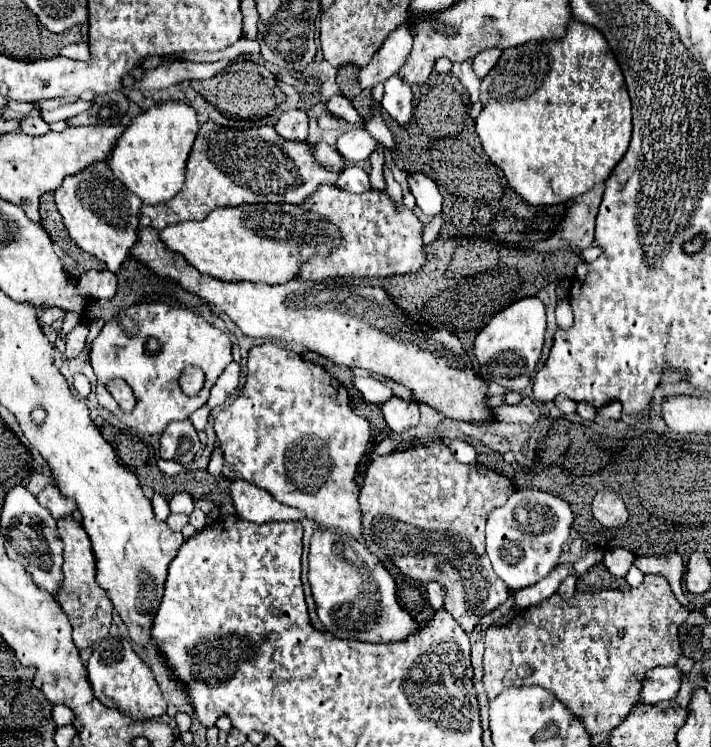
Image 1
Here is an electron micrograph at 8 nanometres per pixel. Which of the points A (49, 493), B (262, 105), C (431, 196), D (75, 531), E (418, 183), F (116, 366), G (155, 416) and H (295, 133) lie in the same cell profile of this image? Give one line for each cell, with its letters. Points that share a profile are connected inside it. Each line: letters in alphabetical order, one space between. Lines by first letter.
A
B
C E
D
F G
H

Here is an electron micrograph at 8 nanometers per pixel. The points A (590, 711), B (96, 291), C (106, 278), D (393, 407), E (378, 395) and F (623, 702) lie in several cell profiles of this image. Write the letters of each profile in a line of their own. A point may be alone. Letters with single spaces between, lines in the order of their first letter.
A F
B C
D
E

